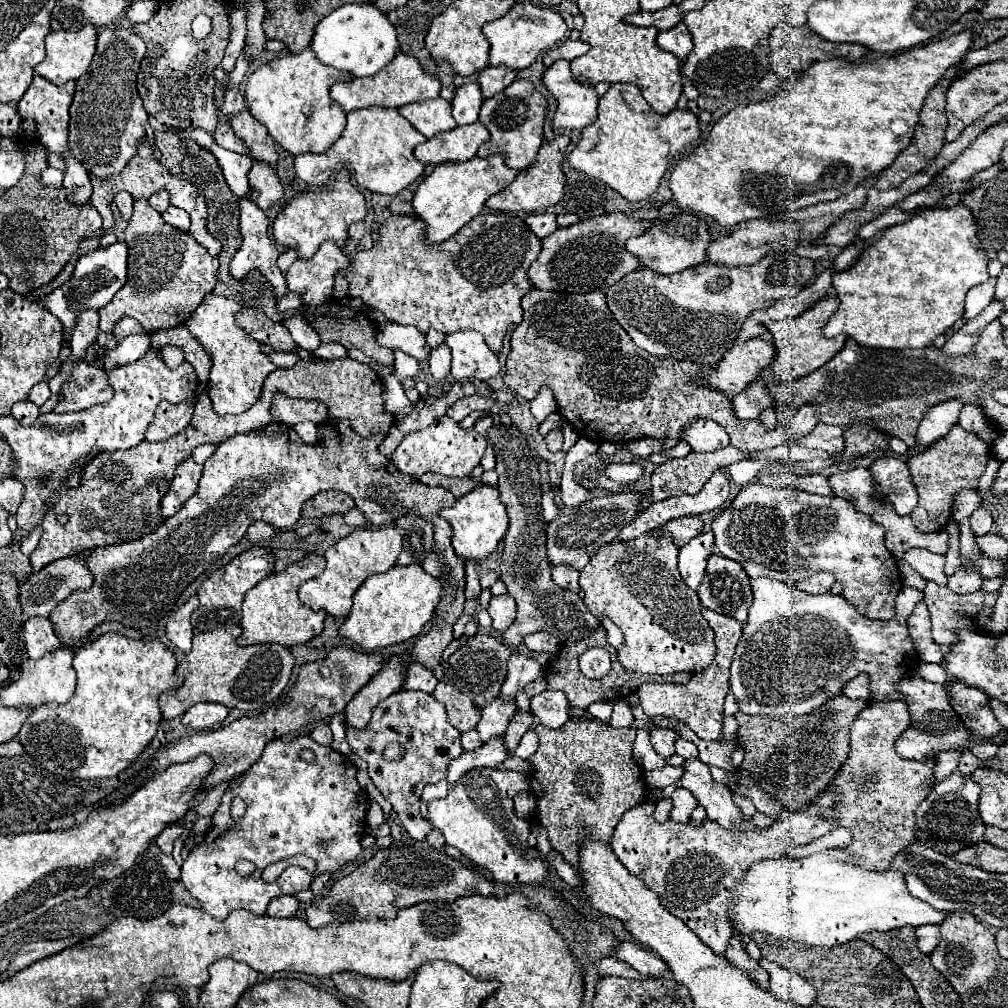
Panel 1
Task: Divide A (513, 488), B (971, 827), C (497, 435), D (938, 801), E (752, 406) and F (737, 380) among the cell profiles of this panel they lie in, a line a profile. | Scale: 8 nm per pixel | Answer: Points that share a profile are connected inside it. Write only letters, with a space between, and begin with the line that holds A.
A C
B D
E
F

